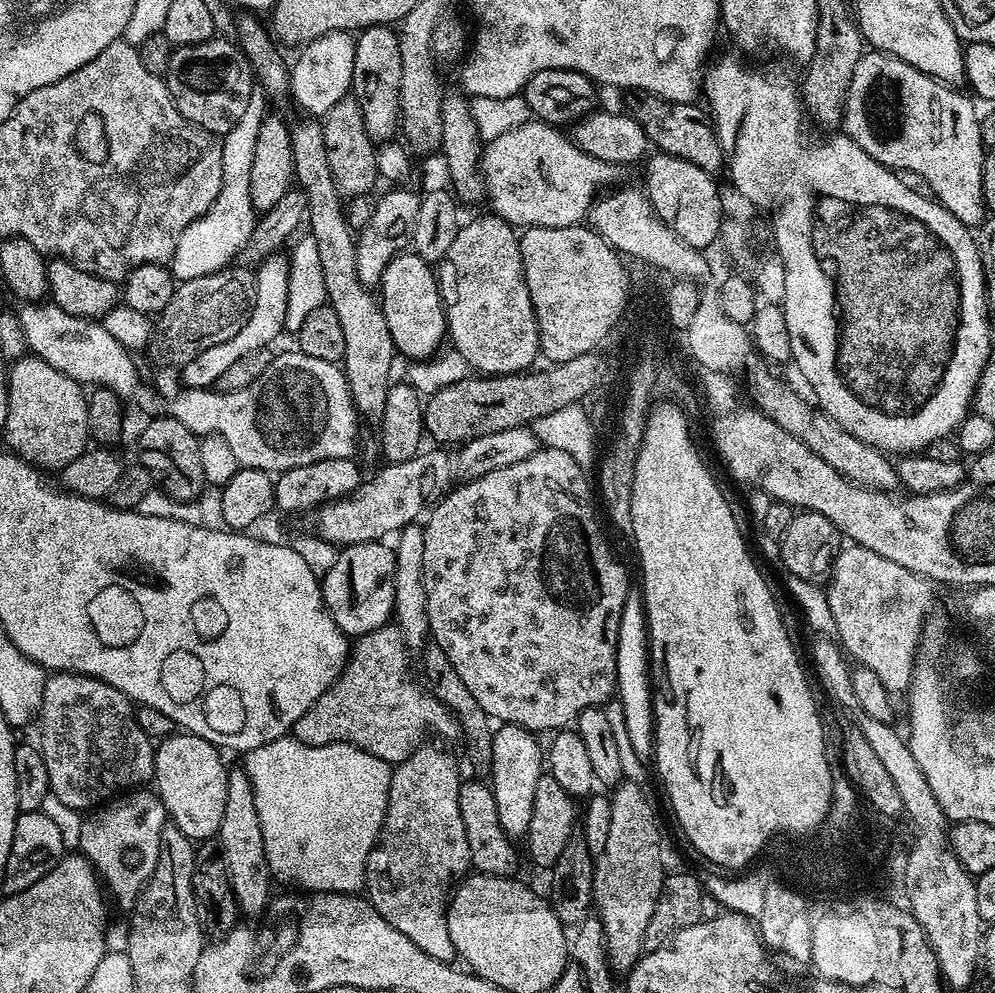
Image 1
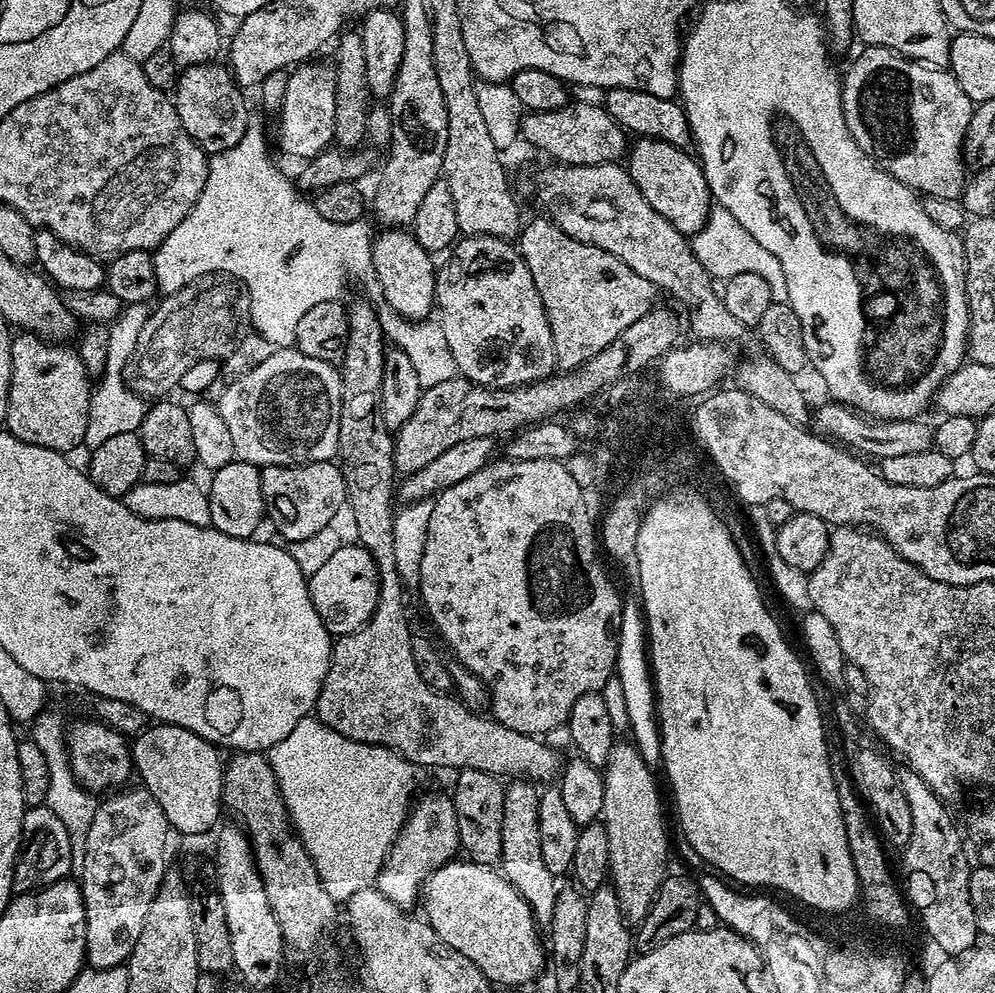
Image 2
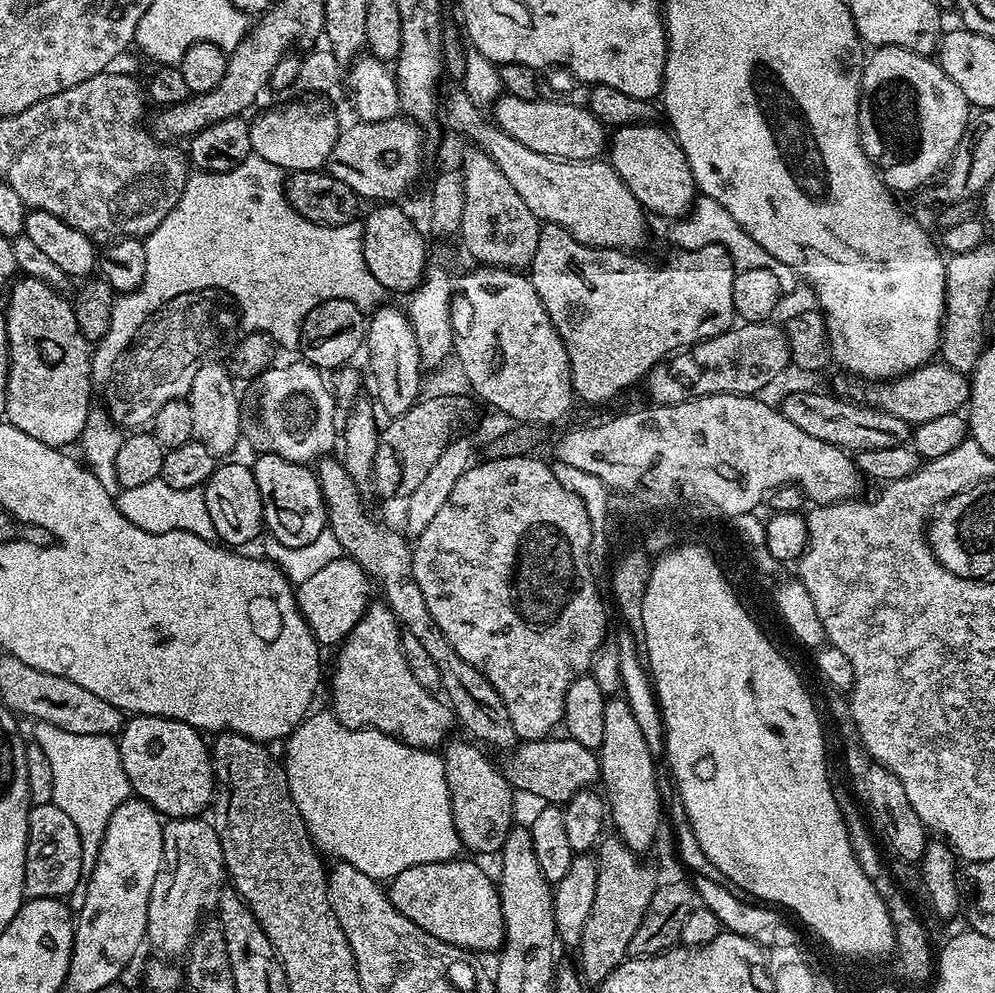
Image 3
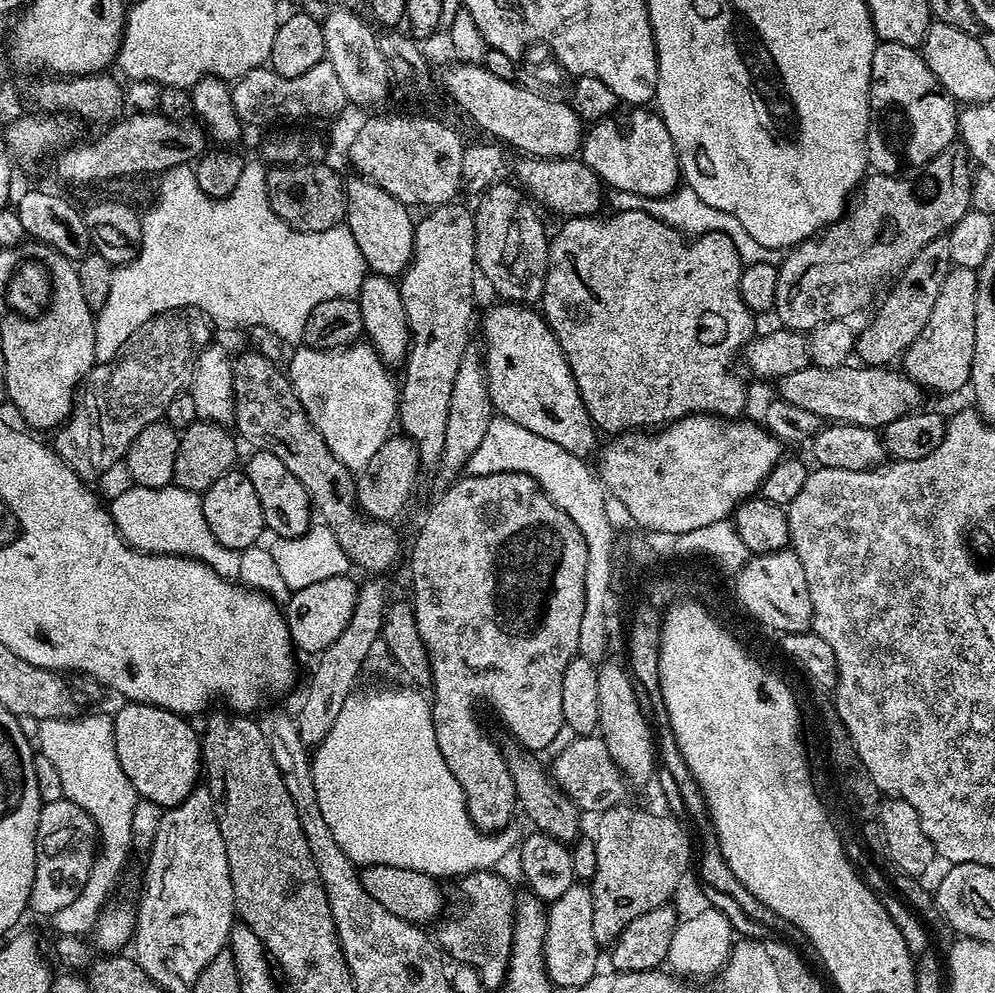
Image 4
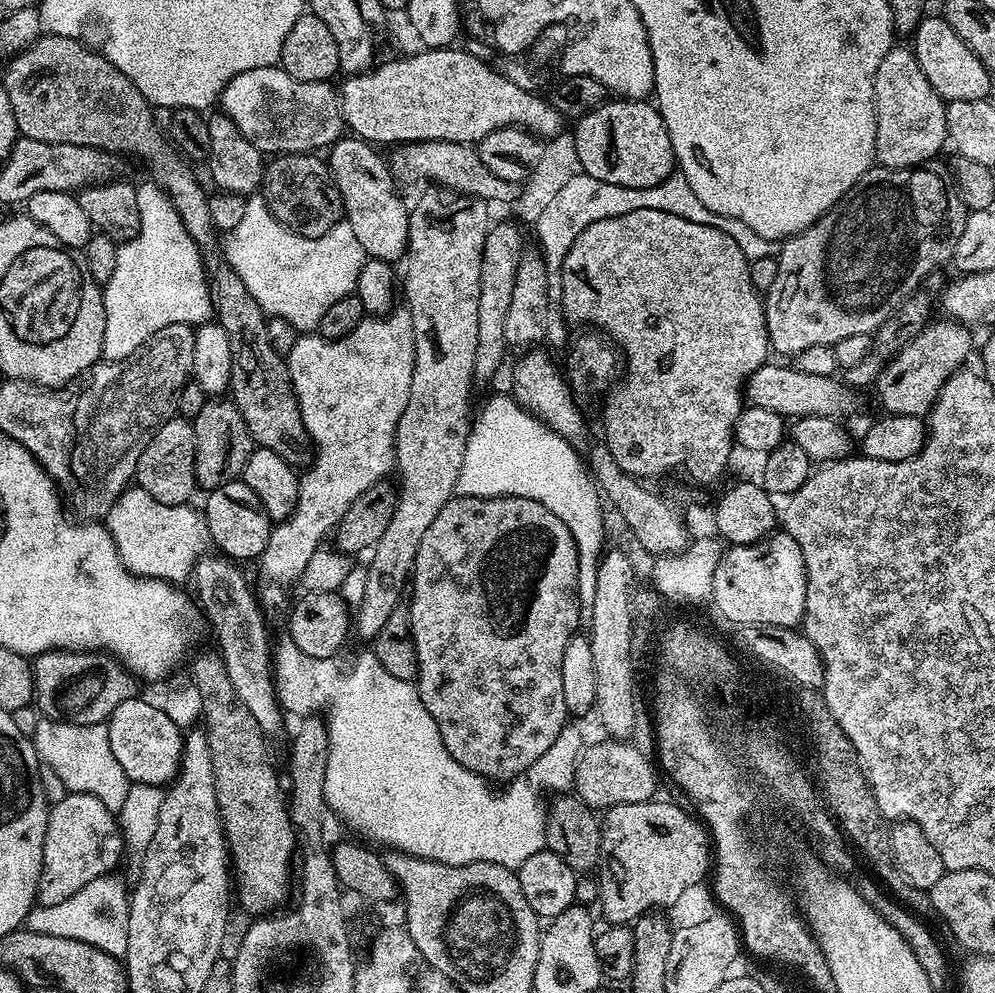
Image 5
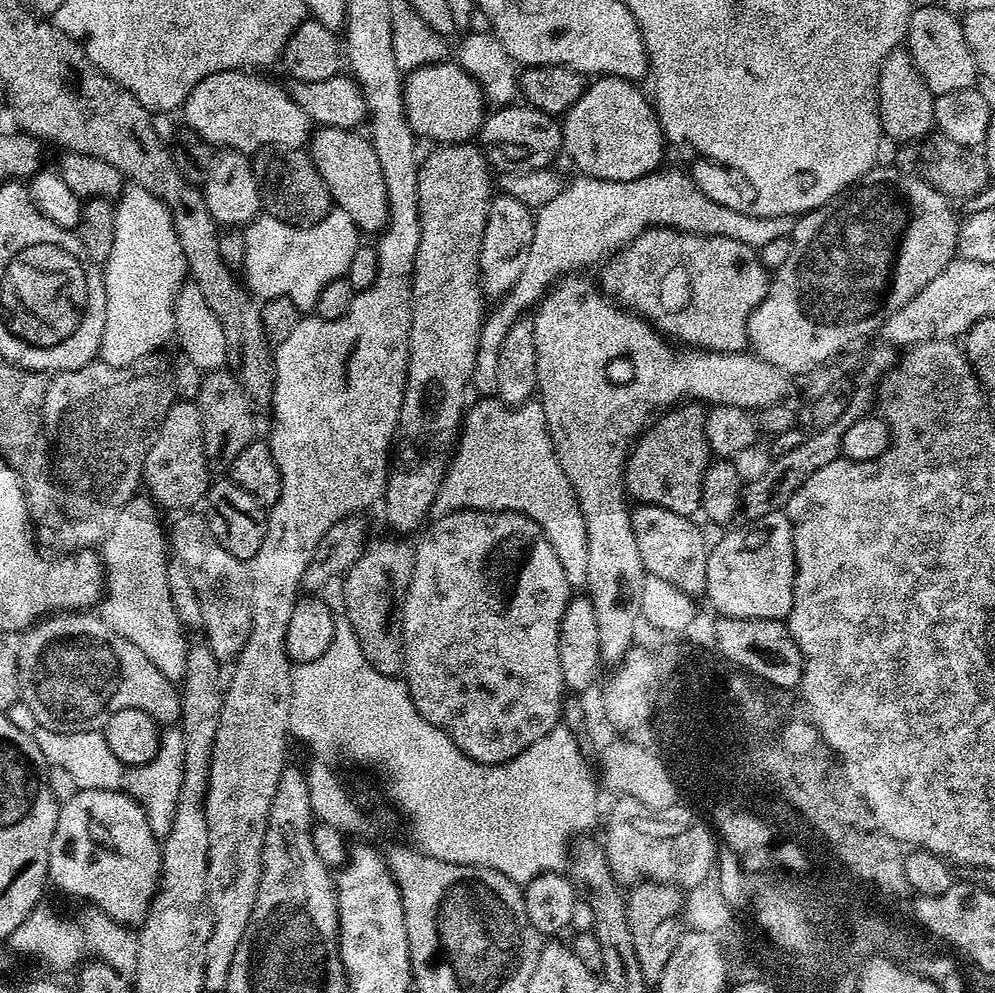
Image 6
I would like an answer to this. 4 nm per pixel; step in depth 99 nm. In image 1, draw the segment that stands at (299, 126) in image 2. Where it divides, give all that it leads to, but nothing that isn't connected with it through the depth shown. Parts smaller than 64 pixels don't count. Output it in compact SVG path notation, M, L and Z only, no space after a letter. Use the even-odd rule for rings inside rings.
M331 32L322 34L317 40L311 40L303 45L300 52L290 64L288 77L290 78L290 96L301 108L301 113L312 118L323 118L338 102L349 95L354 74L354 50L356 41L352 32Z

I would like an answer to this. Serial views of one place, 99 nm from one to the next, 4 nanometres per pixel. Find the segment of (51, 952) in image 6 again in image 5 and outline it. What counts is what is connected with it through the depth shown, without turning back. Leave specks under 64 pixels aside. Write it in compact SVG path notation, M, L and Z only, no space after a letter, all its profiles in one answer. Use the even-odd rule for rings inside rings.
M109 874L86 882L78 894L70 894L55 906L40 904L29 912L26 927L29 932L54 934L54 938L74 938L86 942L106 954L122 958L126 954L126 941L130 938L129 889L119 875Z

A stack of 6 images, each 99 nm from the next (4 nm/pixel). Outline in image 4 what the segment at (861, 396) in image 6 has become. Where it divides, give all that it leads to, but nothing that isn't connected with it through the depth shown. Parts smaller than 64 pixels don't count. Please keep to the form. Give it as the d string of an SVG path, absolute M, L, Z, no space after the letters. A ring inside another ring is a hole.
M953 266L934 303L933 313L925 328L902 355L903 371L925 389L956 392L969 383L974 362L974 302L976 273L970 268Z

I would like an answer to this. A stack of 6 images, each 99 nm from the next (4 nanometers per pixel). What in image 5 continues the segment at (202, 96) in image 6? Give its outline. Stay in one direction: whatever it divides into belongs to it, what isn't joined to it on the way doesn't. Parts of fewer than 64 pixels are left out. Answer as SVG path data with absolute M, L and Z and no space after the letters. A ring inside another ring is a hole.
M279 66L270 68L255 68L246 70L234 78L228 80L218 95L218 104L223 113L229 116L234 126L242 130L242 134L252 143L262 154L287 154L290 152L315 153L316 148L321 150L341 139L346 125L340 116L340 100L335 87L326 80L308 82L299 80Z

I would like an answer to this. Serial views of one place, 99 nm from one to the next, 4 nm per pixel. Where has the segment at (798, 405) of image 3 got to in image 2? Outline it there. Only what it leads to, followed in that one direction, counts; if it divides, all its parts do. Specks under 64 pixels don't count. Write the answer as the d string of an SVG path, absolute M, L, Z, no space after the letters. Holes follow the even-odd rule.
M827 401L822 405L817 414L814 414L815 427L829 439L860 453L861 455L874 456L876 460L894 458L895 455L920 454L925 450L935 447L935 429L923 419L896 419L878 420L859 413L854 408L839 404L836 401Z

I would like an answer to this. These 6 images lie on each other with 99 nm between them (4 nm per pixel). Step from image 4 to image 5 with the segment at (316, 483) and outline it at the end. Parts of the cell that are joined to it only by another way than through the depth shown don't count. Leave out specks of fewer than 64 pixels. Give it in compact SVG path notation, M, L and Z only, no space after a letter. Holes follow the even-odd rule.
M209 255L204 261L204 275L208 282L208 296L212 299L215 323L226 330L226 338L230 342L230 399L242 414L253 445L274 450L274 454L293 466L303 465L310 452L310 441L292 392L292 379L288 377L285 357L270 346L266 313L254 302L246 286L242 286L242 280L228 265L227 259L220 257L219 260Z

